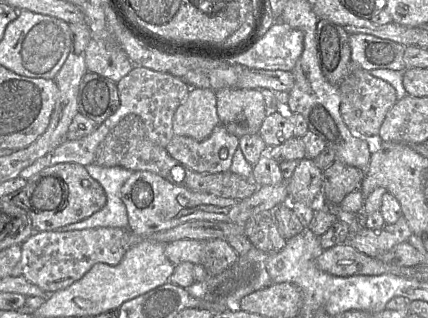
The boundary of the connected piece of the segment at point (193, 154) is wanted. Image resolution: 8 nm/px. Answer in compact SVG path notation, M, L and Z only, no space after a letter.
M219 124L211 135L205 140L198 141L186 136L174 135L165 147L167 153L176 161L202 174L214 174L228 172L230 170L233 155L239 148L239 138L230 134L224 125Z

